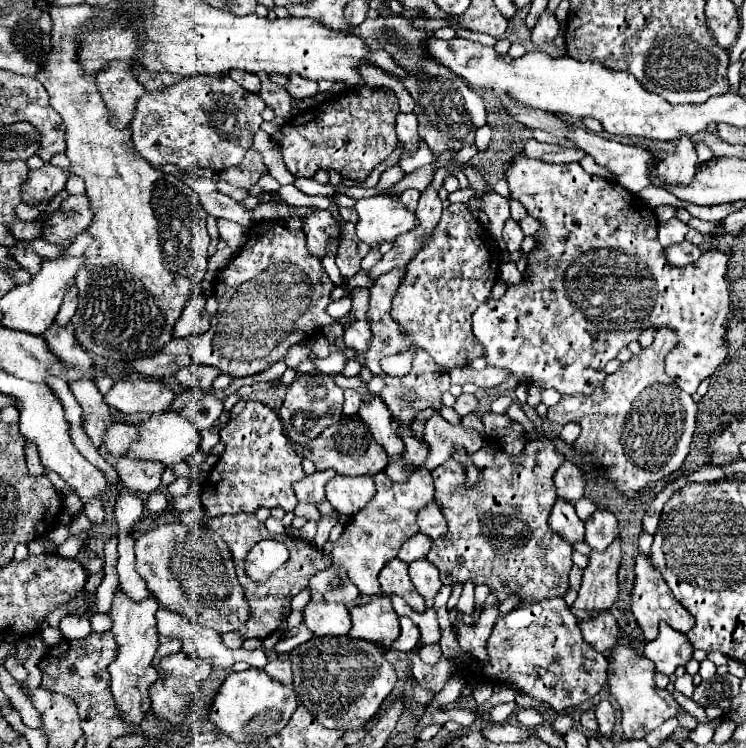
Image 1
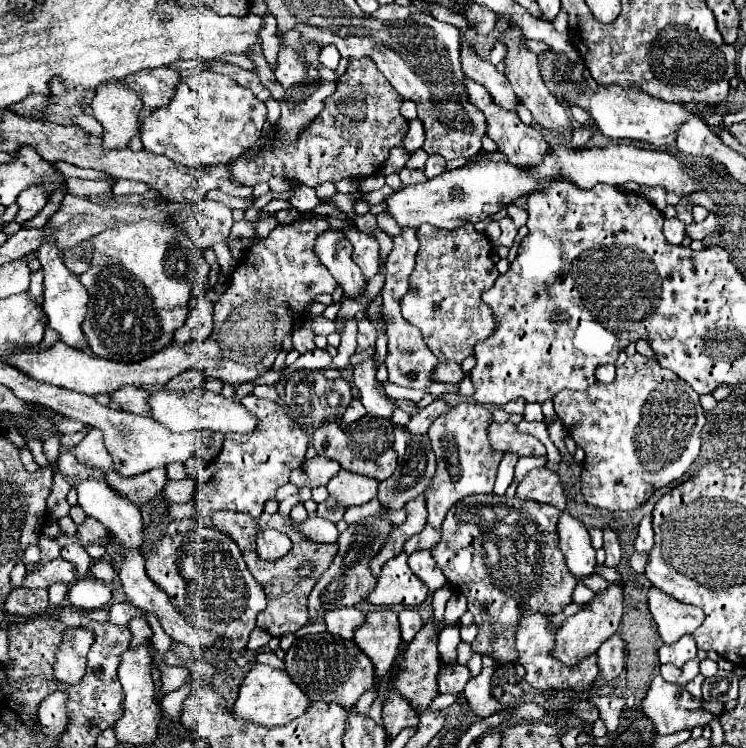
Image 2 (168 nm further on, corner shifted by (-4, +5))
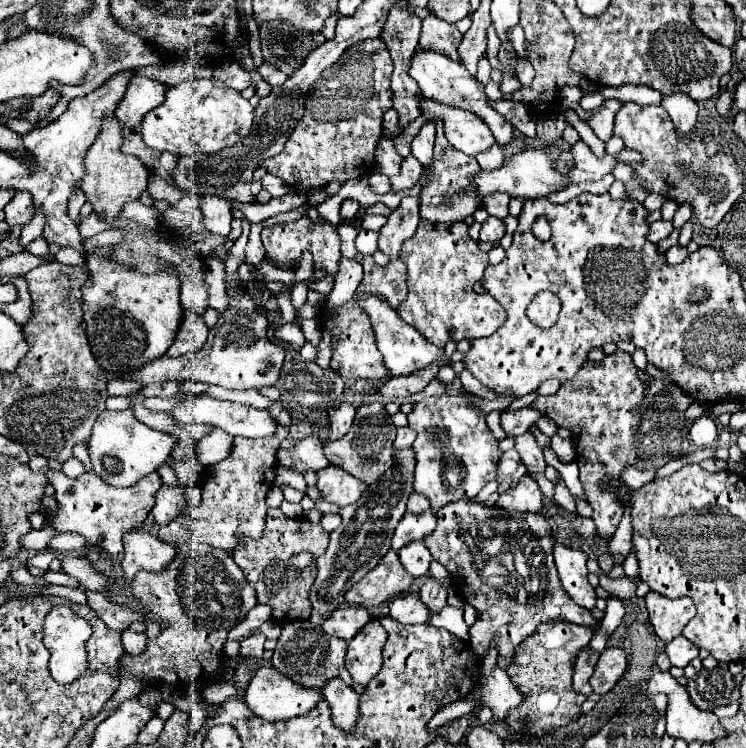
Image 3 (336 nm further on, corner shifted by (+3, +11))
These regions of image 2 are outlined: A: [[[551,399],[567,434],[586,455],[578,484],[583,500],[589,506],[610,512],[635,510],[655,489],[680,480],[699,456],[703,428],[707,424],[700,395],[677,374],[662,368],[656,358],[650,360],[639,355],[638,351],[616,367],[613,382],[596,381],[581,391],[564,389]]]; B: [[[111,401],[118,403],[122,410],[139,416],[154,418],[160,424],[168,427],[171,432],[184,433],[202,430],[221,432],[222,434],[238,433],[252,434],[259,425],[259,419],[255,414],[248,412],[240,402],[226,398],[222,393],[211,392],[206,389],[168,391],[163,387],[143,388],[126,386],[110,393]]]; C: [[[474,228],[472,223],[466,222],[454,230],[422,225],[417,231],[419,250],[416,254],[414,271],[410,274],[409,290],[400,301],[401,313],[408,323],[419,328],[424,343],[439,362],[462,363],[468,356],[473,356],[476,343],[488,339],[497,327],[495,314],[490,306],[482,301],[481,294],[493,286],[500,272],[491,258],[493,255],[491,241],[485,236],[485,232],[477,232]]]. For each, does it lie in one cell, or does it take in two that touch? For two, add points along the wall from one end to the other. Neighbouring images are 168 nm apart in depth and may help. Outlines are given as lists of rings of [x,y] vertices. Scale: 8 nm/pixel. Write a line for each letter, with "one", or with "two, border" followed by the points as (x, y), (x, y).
A: one
B: two, border (150, 388), (147, 402), (151, 416)
C: one

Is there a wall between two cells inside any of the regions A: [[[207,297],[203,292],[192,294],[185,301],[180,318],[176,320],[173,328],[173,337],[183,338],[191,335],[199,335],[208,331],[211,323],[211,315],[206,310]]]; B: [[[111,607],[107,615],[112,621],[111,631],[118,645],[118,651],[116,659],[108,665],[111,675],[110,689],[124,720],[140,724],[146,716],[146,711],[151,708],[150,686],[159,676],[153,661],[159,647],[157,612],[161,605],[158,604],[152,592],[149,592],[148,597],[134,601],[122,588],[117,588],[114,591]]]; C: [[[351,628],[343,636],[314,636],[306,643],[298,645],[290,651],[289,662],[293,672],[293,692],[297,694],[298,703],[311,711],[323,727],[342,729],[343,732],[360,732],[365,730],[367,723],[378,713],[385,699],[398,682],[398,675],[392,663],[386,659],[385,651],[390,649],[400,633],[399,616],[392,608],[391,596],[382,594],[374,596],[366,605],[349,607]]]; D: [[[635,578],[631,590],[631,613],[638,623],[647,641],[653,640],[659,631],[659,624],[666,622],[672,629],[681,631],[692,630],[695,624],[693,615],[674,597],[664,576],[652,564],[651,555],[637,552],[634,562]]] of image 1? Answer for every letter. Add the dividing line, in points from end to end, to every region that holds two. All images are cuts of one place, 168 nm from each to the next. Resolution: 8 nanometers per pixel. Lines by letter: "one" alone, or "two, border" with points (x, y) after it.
A: one
B: one
C: two, border (346, 634), (356, 638), (363, 638), (366, 641), (376, 642), (385, 650)
D: one

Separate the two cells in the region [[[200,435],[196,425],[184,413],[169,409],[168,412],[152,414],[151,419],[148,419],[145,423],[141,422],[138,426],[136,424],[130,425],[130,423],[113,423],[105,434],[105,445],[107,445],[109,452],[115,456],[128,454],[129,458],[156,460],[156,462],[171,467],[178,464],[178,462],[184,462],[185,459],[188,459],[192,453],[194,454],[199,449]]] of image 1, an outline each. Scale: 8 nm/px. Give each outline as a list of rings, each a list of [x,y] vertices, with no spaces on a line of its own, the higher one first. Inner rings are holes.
[[[168,410],[168,412],[160,412],[152,414],[151,419],[140,423],[140,440],[134,442],[134,445],[127,451],[129,458],[156,460],[167,467],[171,467],[178,462],[184,462],[197,451],[200,447],[200,431],[196,425],[180,411]]]
[[[113,423],[105,434],[105,445],[111,454],[127,454],[134,442],[140,440],[139,426],[130,423]]]

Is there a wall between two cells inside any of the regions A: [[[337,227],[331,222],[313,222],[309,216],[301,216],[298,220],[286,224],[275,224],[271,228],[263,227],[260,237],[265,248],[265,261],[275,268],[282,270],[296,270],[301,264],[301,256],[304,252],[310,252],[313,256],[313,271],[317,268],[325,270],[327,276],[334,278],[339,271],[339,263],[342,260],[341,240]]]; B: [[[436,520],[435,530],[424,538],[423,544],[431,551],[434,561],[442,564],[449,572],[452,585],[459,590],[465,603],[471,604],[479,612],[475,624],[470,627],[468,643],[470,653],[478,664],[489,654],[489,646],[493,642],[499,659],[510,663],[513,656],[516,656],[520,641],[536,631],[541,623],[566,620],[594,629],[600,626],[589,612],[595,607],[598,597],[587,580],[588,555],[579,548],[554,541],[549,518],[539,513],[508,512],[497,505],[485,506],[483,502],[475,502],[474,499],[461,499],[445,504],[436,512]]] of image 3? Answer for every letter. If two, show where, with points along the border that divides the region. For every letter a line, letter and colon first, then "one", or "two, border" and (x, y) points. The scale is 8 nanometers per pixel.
A: one
B: two, border (554, 541), (552, 556), (562, 587), (576, 603), (589, 609)

